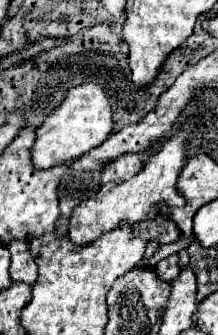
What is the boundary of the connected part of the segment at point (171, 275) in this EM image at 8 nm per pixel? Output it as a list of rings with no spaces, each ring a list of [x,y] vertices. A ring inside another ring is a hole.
[[[172,254],[168,258],[164,258],[162,262],[158,262],[156,272],[160,274],[160,278],[164,278],[166,282],[172,282],[178,274],[180,274],[180,266],[178,266],[178,256]]]

